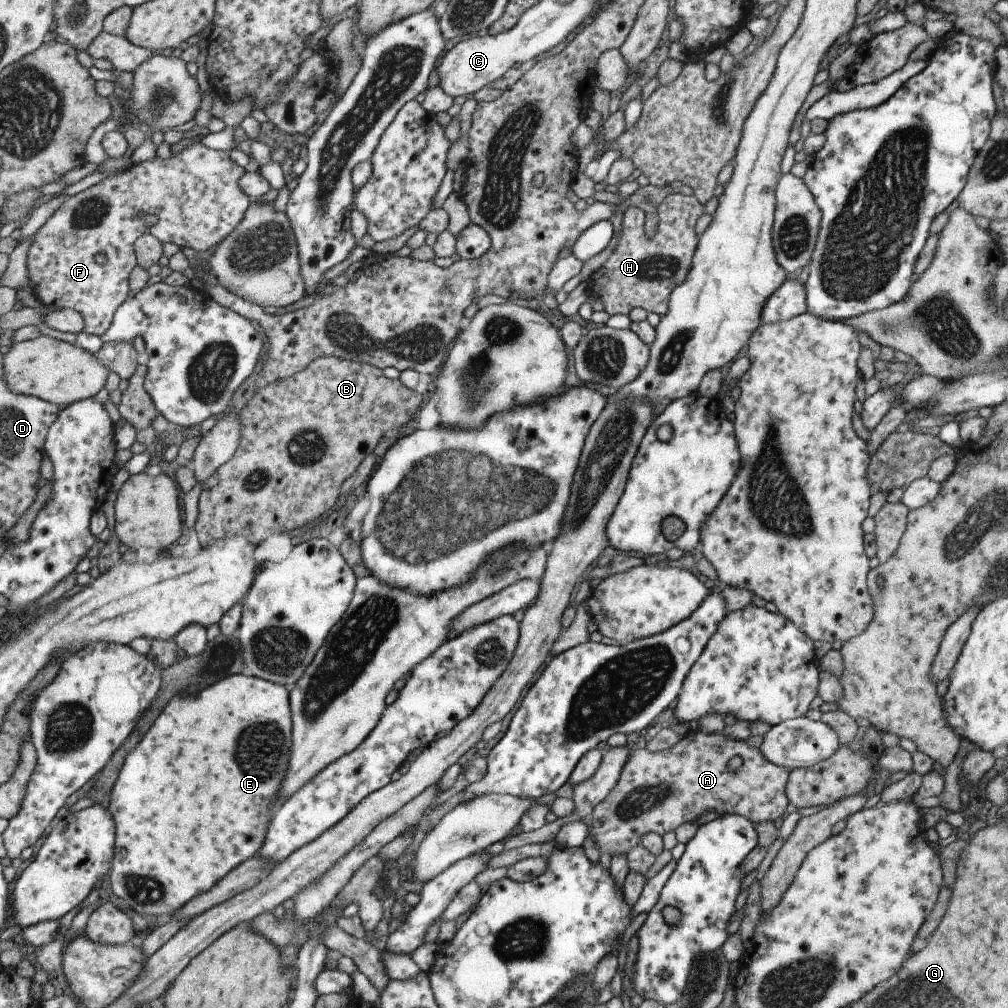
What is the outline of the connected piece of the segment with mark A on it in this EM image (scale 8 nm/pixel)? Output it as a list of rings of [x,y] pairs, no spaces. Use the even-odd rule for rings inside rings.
[[[696,730],[688,733],[686,736],[683,736],[683,738],[680,738],[674,745],[671,745],[669,748],[666,748],[662,751],[652,751],[647,747],[631,749],[628,752],[627,760],[625,761],[625,764],[619,773],[618,781],[615,782],[614,787],[611,788],[609,792],[607,792],[605,798],[600,800],[594,806],[591,814],[591,822],[589,822],[589,826],[586,831],[588,832],[589,838],[594,840],[594,844],[598,848],[599,855],[602,852],[607,852],[607,854],[612,857],[617,856],[617,854],[626,855],[633,847],[636,847],[640,844],[640,840],[643,835],[646,835],[647,833],[653,833],[661,837],[661,835],[665,834],[665,832],[671,832],[671,830],[675,830],[675,828],[677,828],[679,824],[683,824],[683,822],[695,821],[702,812],[705,812],[705,810],[713,810],[713,812],[716,812],[718,815],[724,815],[725,813],[738,814],[748,818],[752,823],[764,820],[775,822],[778,820],[778,817],[783,814],[785,806],[787,806],[788,803],[785,790],[787,777],[787,770],[767,762],[767,760],[763,758],[763,755],[758,751],[758,748],[755,749],[753,747],[749,747],[748,744],[746,745],[744,743],[744,740],[729,740],[729,738],[726,738],[726,736],[723,735],[723,732],[704,733]],[[732,756],[739,756],[742,760],[741,765],[735,771],[727,769],[727,762],[729,762],[729,759]]]

